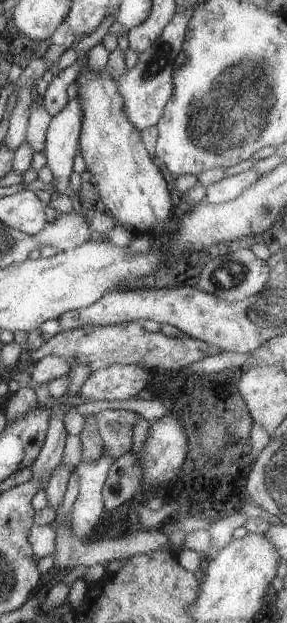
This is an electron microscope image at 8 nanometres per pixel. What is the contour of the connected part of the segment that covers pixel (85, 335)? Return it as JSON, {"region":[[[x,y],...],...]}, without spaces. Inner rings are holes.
{"region":[[[136,321],[110,326],[86,326],[77,330],[60,331],[43,346],[32,350],[32,364],[40,358],[53,355],[65,359],[70,365],[76,362],[88,364],[94,373],[96,370],[116,365],[138,364],[153,366],[160,370],[176,370],[200,361],[208,356],[218,355],[218,349],[185,333],[178,338],[170,338],[162,332],[147,332]]]}

